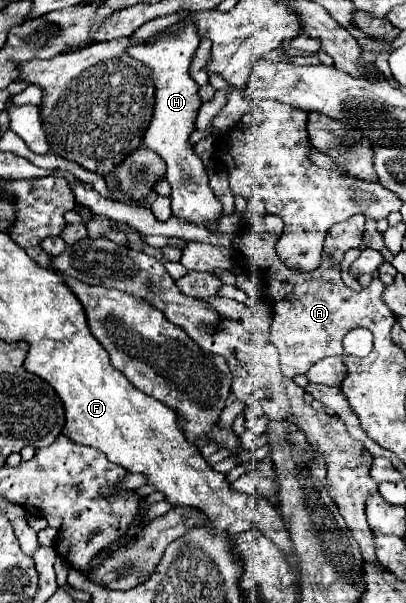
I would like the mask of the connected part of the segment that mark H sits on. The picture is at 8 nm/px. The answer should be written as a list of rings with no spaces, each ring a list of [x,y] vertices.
[[[186,23],[174,35],[166,35],[164,31],[158,31],[146,43],[130,45],[126,53],[136,61],[140,61],[142,65],[148,65],[148,69],[152,69],[152,83],[156,85],[156,105],[154,105],[148,131],[144,133],[144,145],[156,151],[168,165],[166,179],[172,187],[172,195],[170,195],[172,213],[196,225],[206,225],[208,221],[220,217],[222,203],[212,193],[204,163],[196,155],[194,145],[190,143],[190,135],[196,129],[196,115],[202,105],[202,99],[198,95],[198,85],[190,77],[190,61],[196,53],[198,43],[200,43],[200,37],[196,33],[196,25]]]

